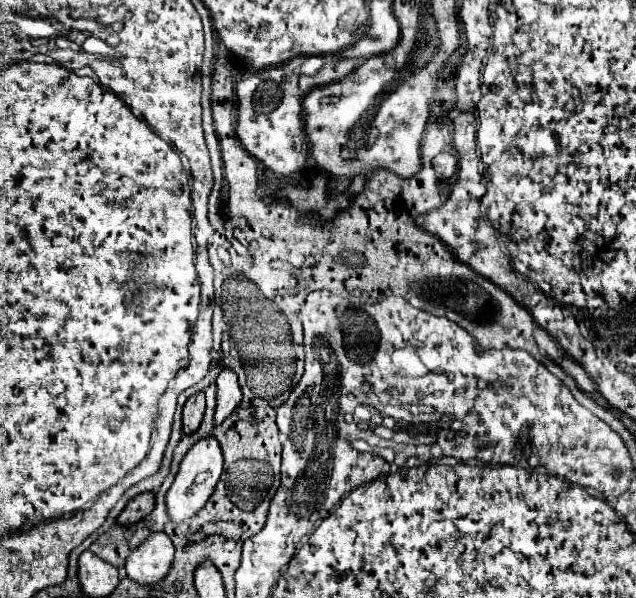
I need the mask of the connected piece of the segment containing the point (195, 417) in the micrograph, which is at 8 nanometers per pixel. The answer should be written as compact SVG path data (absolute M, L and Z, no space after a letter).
M198 392L186 400L186 404L184 404L184 434L192 434L200 426L204 408L206 408L204 392Z

